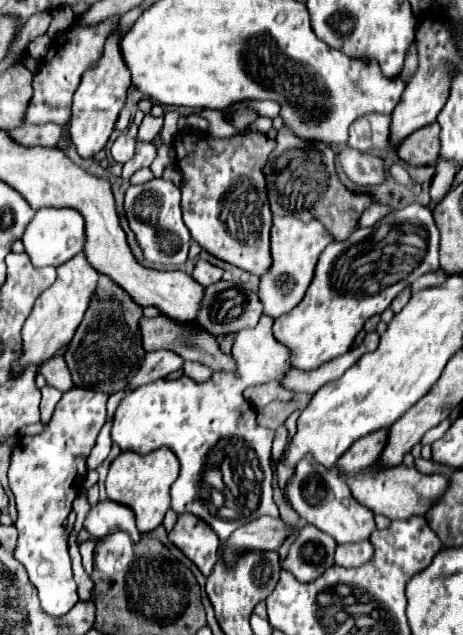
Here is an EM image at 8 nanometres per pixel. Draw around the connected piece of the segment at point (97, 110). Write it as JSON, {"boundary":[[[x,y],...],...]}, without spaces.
{"boundary":[[[113,32],[111,38],[107,38],[105,42],[103,58],[97,62],[95,68],[83,74],[83,80],[73,96],[73,116],[69,120],[69,136],[81,158],[93,158],[99,150],[105,148],[113,132],[115,120],[125,104],[129,86],[131,86],[131,74],[119,52],[119,36],[117,32]]]}

